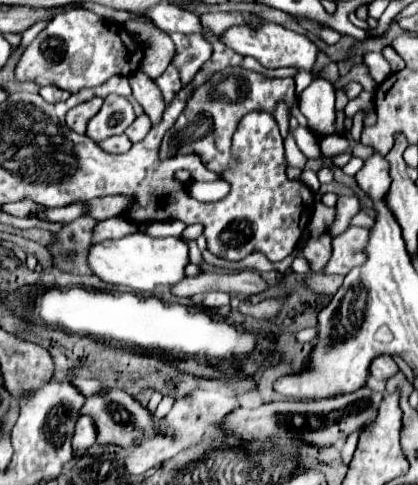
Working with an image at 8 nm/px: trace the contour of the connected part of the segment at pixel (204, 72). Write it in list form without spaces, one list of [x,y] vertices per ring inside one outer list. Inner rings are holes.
[[[215,42],[213,44],[213,56],[199,70],[199,74],[195,76],[195,82],[207,82],[207,78],[211,78],[211,74],[215,74],[215,70],[225,70],[231,66],[243,66],[243,56],[235,54],[231,48]]]

